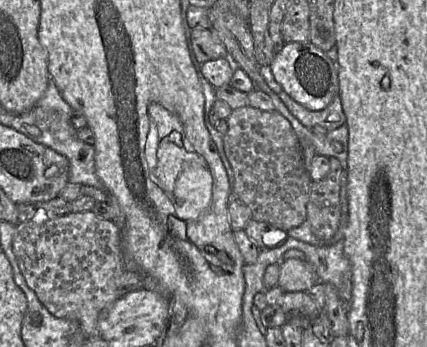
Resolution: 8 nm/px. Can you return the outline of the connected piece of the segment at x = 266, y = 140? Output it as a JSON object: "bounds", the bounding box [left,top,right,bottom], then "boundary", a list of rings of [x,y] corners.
{"bounds":[223,105,312,232],"boundary":[[[247,105],[232,110],[227,123],[223,144],[235,176],[233,192],[249,207],[252,219],[286,232],[301,225],[307,220],[312,179],[305,168],[301,143],[290,122],[277,110],[262,111]]]}

